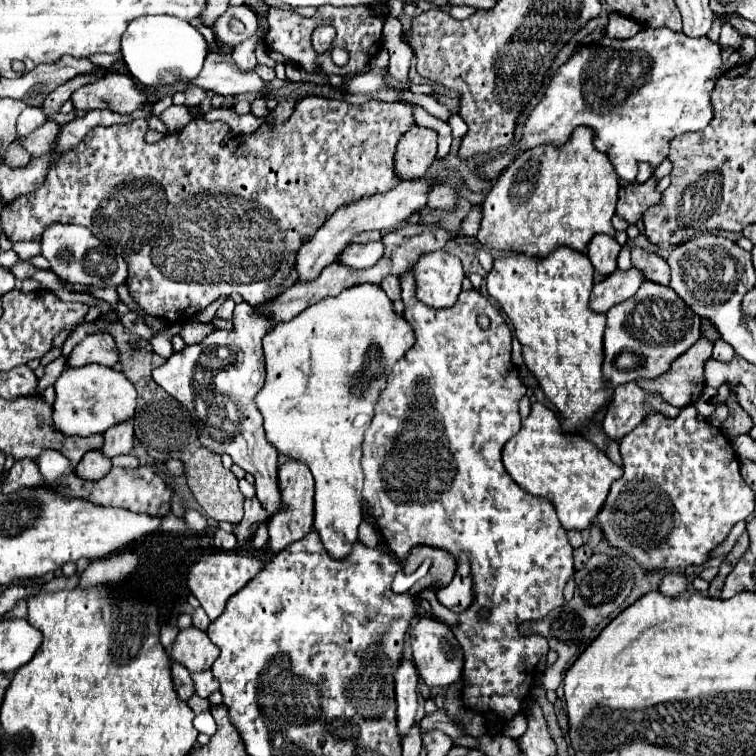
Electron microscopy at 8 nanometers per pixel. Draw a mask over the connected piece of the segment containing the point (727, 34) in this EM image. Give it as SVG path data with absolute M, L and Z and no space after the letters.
M726 23L722 27L718 43L720 43L722 49L738 49L738 45L740 45L740 33L730 23Z

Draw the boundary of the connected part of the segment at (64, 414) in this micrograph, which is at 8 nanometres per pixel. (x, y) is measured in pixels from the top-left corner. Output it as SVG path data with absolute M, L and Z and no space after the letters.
M96 363L82 367L68 367L54 383L54 389L56 389L56 401L54 401L52 425L66 435L88 437L104 433L112 425L132 417L136 409L136 387L126 379L126 375L112 367Z

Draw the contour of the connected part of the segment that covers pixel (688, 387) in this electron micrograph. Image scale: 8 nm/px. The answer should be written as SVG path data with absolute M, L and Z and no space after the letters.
M698 339L660 379L640 379L640 387L664 395L674 407L692 405L704 389L704 363L712 355L712 341Z

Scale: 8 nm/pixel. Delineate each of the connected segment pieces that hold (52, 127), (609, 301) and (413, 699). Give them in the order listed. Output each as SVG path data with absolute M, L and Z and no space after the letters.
M47 120L42 127L26 135L26 137L18 137L18 135L16 135L16 143L20 143L22 147L26 147L28 153L34 155L34 157L36 157L36 155L44 155L44 153L52 147L58 129L60 129L60 127L58 127L54 121Z
M630 267L626 271L616 269L612 275L594 285L590 297L590 309L594 309L596 313L606 313L612 305L622 303L632 295L636 295L642 281L644 277L640 275L640 271L636 271L636 267Z
M402 659L402 665L394 673L396 679L396 703L398 703L398 733L408 735L412 725L416 725L418 711L418 673L412 663Z

